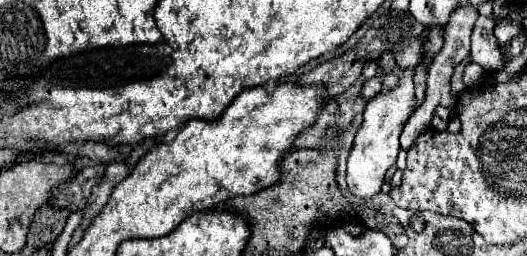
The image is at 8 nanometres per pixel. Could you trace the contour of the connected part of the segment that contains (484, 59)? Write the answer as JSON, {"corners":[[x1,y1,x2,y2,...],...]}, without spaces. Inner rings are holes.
{"corners":[[478,16,471,35,470,62,484,66,486,70,498,72,504,68,500,46,492,34,492,28,496,26,496,18,484,18]]}

